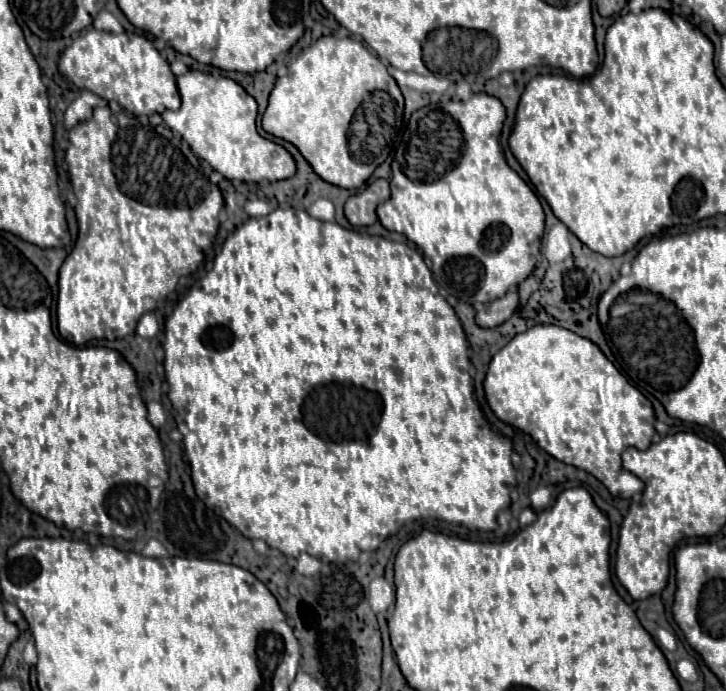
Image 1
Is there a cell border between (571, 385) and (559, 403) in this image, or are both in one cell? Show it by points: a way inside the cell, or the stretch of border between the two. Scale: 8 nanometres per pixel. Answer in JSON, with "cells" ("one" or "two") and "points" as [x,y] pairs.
{"cells":"one","points":[[567,392]]}

